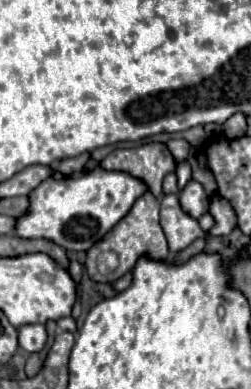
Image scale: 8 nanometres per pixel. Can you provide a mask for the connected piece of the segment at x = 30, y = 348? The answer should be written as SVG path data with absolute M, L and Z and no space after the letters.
M27 324L19 328L19 346L27 352L39 352L47 342L43 324Z

